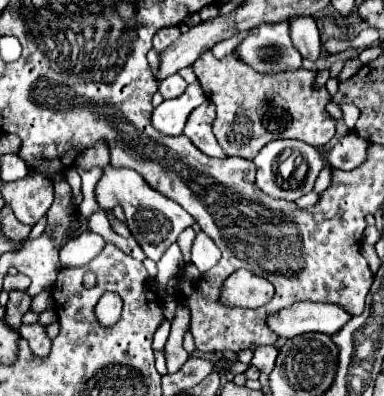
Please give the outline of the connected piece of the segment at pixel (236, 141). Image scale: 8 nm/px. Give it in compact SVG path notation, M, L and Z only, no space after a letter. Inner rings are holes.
M211 52L197 58L193 70L207 98L217 106L213 134L227 156L253 160L265 144L277 138L295 138L311 146L325 146L335 134L335 120L325 110L331 96L325 88L313 88L315 72L311 70L301 68L285 76L261 76L233 54L217 60Z

